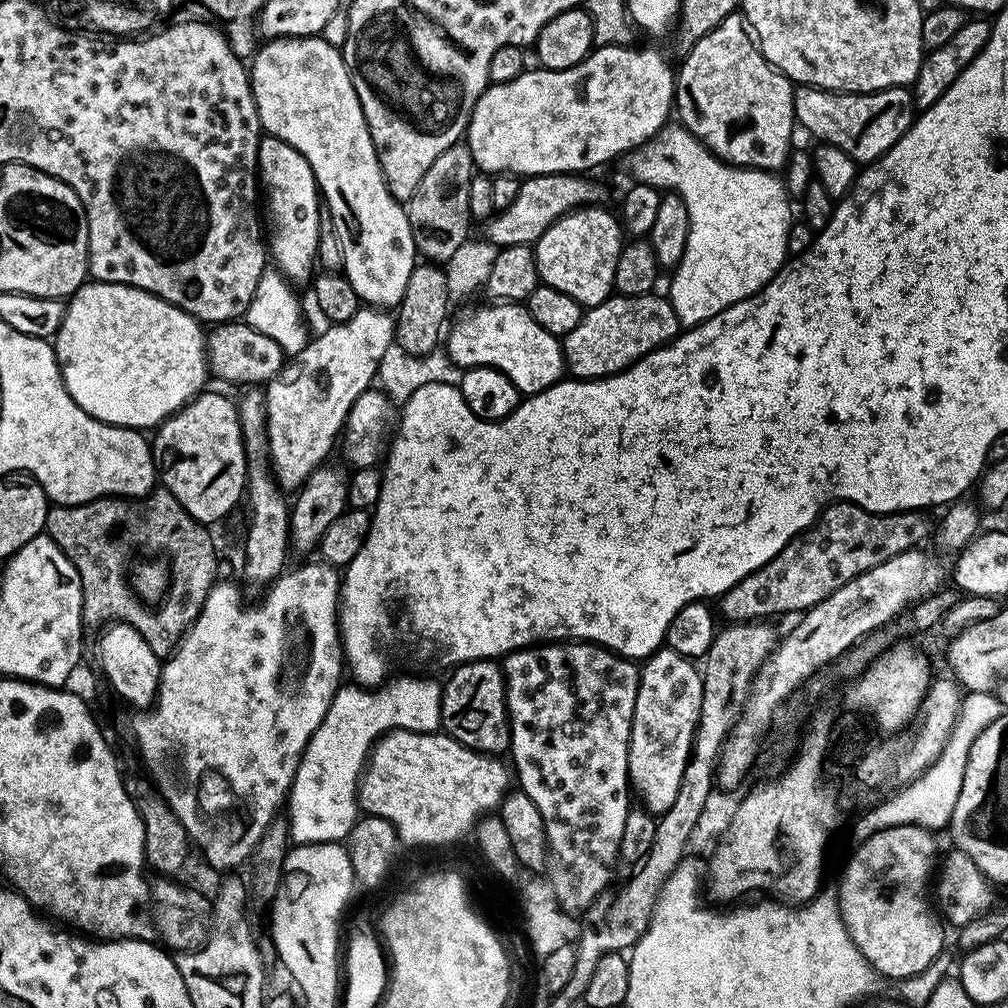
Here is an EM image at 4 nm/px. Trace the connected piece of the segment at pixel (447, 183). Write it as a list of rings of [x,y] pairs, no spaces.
[[[461,142],[442,150],[434,158],[430,170],[426,170],[414,198],[406,202],[410,230],[414,234],[417,253],[428,262],[447,262],[458,246],[470,238],[468,224],[473,223],[470,214],[470,182],[477,171],[467,143]]]

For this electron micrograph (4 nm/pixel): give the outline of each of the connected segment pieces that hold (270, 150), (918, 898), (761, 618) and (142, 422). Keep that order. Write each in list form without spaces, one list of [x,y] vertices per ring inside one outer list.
[[[261,135],[258,146],[258,184],[262,196],[268,199],[266,216],[272,219],[272,236],[270,232],[270,256],[275,267],[293,285],[307,285],[317,271],[318,238],[320,237],[320,213],[322,197],[320,188],[316,185],[314,170],[310,170],[310,162],[294,150],[282,138]]]
[[[911,824],[887,828],[861,840],[855,845],[856,853],[849,858],[848,865],[844,868],[844,877],[840,880],[840,913],[854,946],[858,946],[860,953],[871,962],[881,977],[889,976],[897,982],[913,979],[945,951],[945,921],[934,907],[933,901],[932,904],[928,901],[934,869],[938,864],[936,840],[932,836],[935,835],[929,829]]]
[[[841,500],[839,502],[833,502],[824,511],[820,513],[820,517],[816,519],[815,524],[808,528],[805,532],[800,533],[785,546],[778,554],[774,554],[774,558],[770,558],[770,562],[766,562],[766,566],[762,566],[758,570],[754,570],[750,574],[746,574],[746,578],[742,578],[742,582],[738,582],[734,586],[730,586],[730,590],[726,590],[721,596],[718,597],[718,604],[720,604],[719,615],[725,616],[725,621],[734,624],[747,624],[749,622],[764,622],[769,618],[776,618],[772,616],[780,616],[783,612],[796,612],[795,614],[803,614],[808,611],[809,608],[813,608],[818,602],[822,602],[826,598],[830,598],[830,594],[834,594],[834,590],[842,590],[842,586],[846,586],[846,582],[850,582],[854,578],[858,578],[858,574],[866,574],[866,570],[874,570],[874,566],[882,566],[890,558],[894,558],[898,554],[903,552],[911,552],[919,549],[920,544],[928,535],[930,537],[934,532],[934,520],[932,522],[931,516],[924,510],[913,510],[911,512],[871,512],[866,510],[862,506],[852,504],[848,500]]]
[[[101,280],[85,282],[77,292],[72,293],[67,301],[64,317],[62,318],[62,326],[56,331],[54,337],[56,360],[60,364],[60,373],[64,379],[66,390],[70,394],[70,398],[74,398],[74,402],[78,402],[78,406],[82,406],[82,410],[86,410],[86,414],[90,414],[102,422],[117,424],[120,428],[155,429],[161,422],[173,416],[180,408],[183,408],[185,404],[189,404],[197,394],[205,391],[207,384],[204,383],[210,380],[206,332],[205,329],[202,330],[200,328],[203,328],[201,321],[197,320],[195,316],[190,315],[189,312],[183,312],[178,306],[166,302],[152,292],[147,292],[141,288],[131,288],[125,284],[102,282]]]

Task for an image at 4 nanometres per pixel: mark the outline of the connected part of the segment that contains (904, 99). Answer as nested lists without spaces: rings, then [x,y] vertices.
[[[800,86],[796,88],[794,110],[801,129],[804,127],[810,135],[817,136],[817,141],[838,146],[857,162],[879,160],[902,138],[914,119],[912,93],[907,87],[852,93]]]

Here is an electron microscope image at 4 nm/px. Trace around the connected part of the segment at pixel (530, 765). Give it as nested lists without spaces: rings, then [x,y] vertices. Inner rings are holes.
[[[540,642],[531,648],[520,648],[517,652],[510,652],[503,657],[504,689],[506,690],[506,702],[508,708],[508,725],[512,742],[510,745],[511,763],[514,765],[514,776],[520,779],[519,791],[525,792],[538,806],[538,814],[542,814],[542,822],[546,826],[546,838],[554,860],[560,865],[556,868],[556,884],[554,883],[554,895],[557,903],[571,913],[583,913],[604,892],[609,891],[612,875],[616,872],[616,859],[621,859],[622,845],[624,843],[624,831],[626,830],[626,818],[630,801],[630,781],[628,779],[628,747],[630,746],[630,734],[632,733],[632,719],[634,718],[634,702],[638,698],[638,686],[640,685],[640,668],[626,656],[620,656],[609,648],[603,648],[600,644],[587,642]]]

